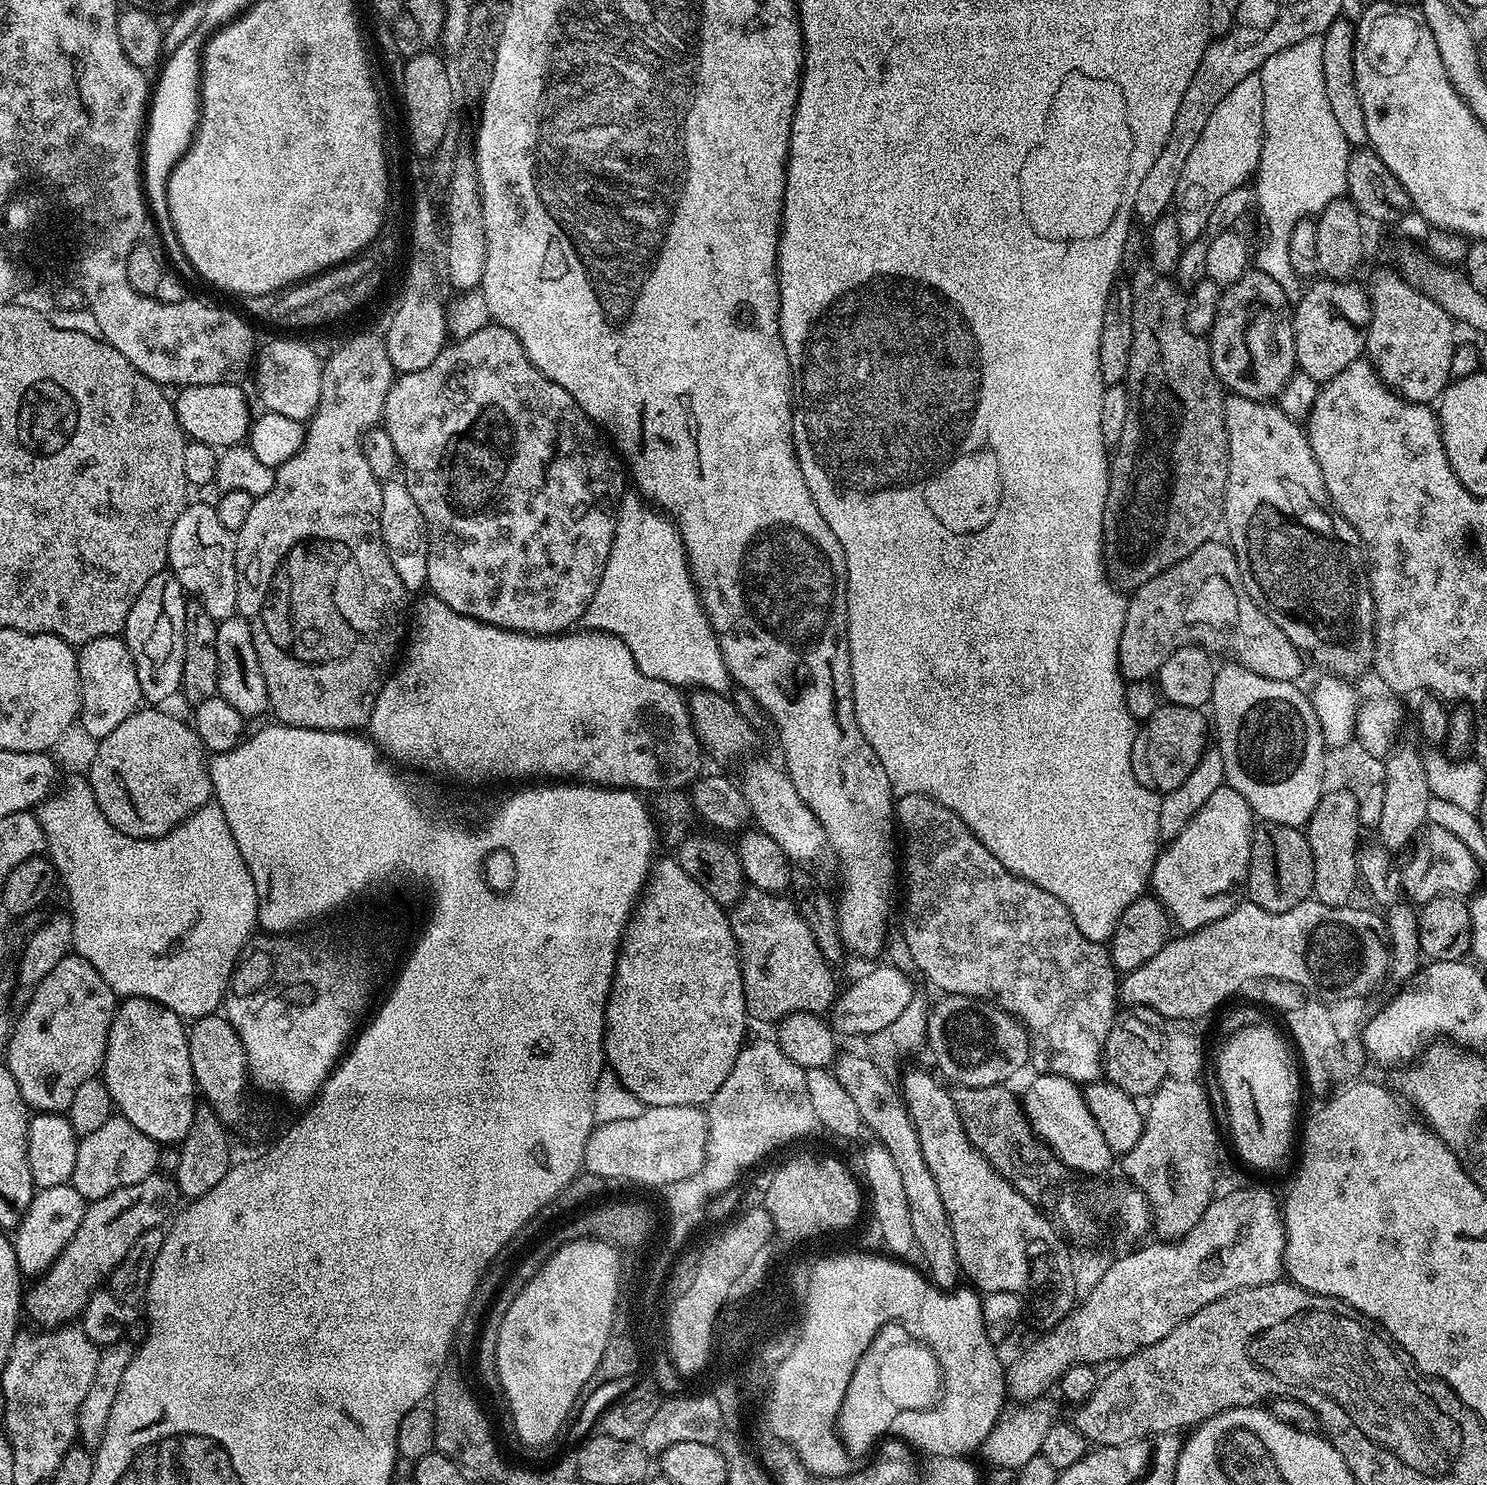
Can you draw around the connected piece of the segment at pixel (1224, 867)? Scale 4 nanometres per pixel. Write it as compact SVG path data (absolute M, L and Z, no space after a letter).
M1225 786L1210 794L1206 806L1202 806L1202 810L1198 810L1198 814L1190 818L1182 834L1167 841L1166 847L1157 855L1150 877L1150 888L1155 899L1163 904L1164 911L1174 921L1175 927L1176 924L1180 927L1181 933L1197 932L1199 928L1210 926L1230 914L1232 908L1236 907L1236 891L1245 887L1248 878L1253 831L1254 813L1246 798L1242 798L1238 790Z

